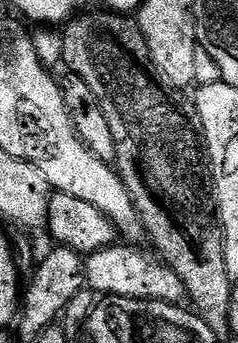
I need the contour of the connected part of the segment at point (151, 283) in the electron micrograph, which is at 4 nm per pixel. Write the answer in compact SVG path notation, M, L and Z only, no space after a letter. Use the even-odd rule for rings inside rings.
M116 242L108 248L90 253L85 260L85 284L92 292L103 296L124 296L142 300L160 300L166 304L182 305L187 291L177 274L162 259L138 252L127 242Z

